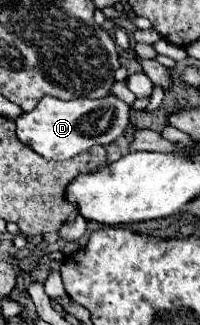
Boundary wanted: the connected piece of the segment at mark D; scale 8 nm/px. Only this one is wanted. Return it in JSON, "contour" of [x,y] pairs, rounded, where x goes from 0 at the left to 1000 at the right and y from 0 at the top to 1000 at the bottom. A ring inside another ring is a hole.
{"contour":[[[545,289],[495,308],[385,302],[385,308],[285,308],[265,295],[225,295],[175,338],[115,345],[85,382],[85,425],[165,455],[225,492],[345,492],[395,468],[445,462],[475,443],[545,443],[585,431],[655,369],[655,326]]]}

